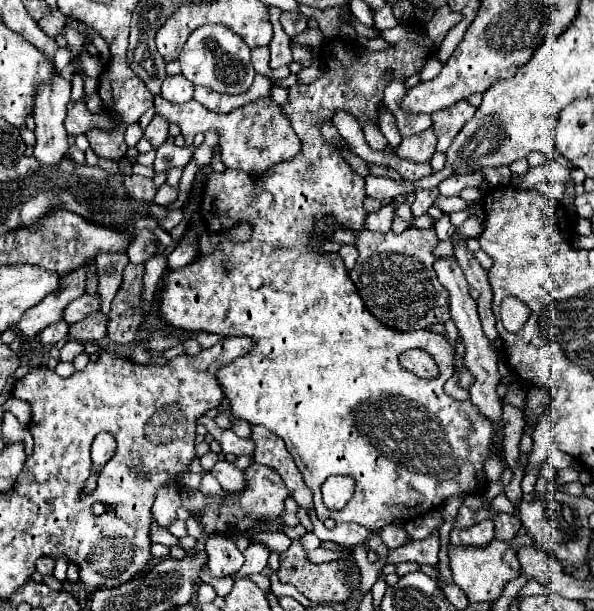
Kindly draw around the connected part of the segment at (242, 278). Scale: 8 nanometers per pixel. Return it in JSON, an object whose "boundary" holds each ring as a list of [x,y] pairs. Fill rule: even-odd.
{"boundary":[[[408,24],[412,36],[406,38],[406,40],[400,40],[396,42],[394,46],[390,46],[388,50],[380,50],[380,52],[370,52],[370,50],[362,50],[358,52],[358,48],[354,48],[354,44],[350,42],[344,42],[340,38],[330,38],[326,40],[322,46],[320,46],[320,60],[324,64],[324,72],[316,82],[312,84],[294,84],[290,90],[288,90],[288,102],[282,106],[284,110],[284,116],[290,120],[290,126],[292,130],[298,134],[300,138],[300,154],[298,158],[294,160],[288,160],[288,162],[282,162],[282,164],[276,164],[272,166],[264,176],[260,178],[252,178],[248,174],[244,174],[242,170],[232,170],[232,168],[226,168],[222,174],[212,174],[212,178],[208,178],[208,186],[204,186],[204,192],[202,192],[202,202],[200,202],[200,216],[206,224],[206,228],[214,234],[220,234],[222,240],[218,242],[216,250],[212,254],[202,254],[196,258],[196,262],[190,262],[188,266],[182,266],[178,270],[166,270],[164,272],[164,286],[162,286],[162,296],[160,296],[160,318],[164,322],[168,322],[172,328],[178,328],[178,330],[186,330],[186,332],[212,332],[212,334],[218,334],[218,336],[248,336],[252,340],[252,350],[240,358],[236,358],[234,362],[230,362],[228,366],[222,366],[218,370],[218,382],[222,384],[222,390],[226,394],[226,398],[230,400],[230,412],[234,418],[238,420],[246,420],[248,424],[252,426],[264,426],[268,428],[272,434],[280,436],[284,442],[286,442],[286,448],[288,452],[292,454],[296,465],[302,474],[302,480],[304,484],[312,490],[314,494],[314,510],[316,510],[316,516],[320,520],[326,520],[326,518],[332,518],[336,522],[356,522],[364,528],[368,528],[370,532],[378,530],[378,528],[384,528],[388,526],[394,518],[402,518],[402,520],[410,520],[426,510],[432,510],[432,508],[438,508],[446,498],[454,496],[454,494],[476,494],[484,488],[486,484],[486,478],[484,478],[484,460],[488,458],[490,450],[492,450],[492,444],[494,444],[494,422],[490,422],[486,416],[480,416],[478,408],[472,404],[472,402],[458,402],[454,400],[452,396],[448,396],[444,392],[444,384],[446,380],[454,374],[454,366],[452,366],[452,356],[454,356],[454,348],[448,344],[448,340],[436,332],[430,332],[430,330],[418,330],[418,332],[398,332],[398,330],[390,330],[388,326],[382,326],[364,306],[362,298],[358,296],[356,292],[356,286],[354,282],[348,278],[348,272],[344,268],[344,262],[342,258],[336,254],[336,252],[324,252],[324,250],[314,250],[310,246],[306,246],[310,242],[310,238],[320,238],[320,240],[330,240],[334,230],[328,228],[326,224],[326,218],[332,216],[336,220],[336,224],[340,228],[350,228],[350,230],[364,230],[364,220],[366,220],[366,210],[362,208],[362,202],[366,198],[366,190],[364,190],[364,178],[360,174],[354,172],[354,168],[342,158],[340,150],[330,144],[322,132],[320,132],[320,126],[322,122],[326,120],[332,120],[332,114],[338,112],[338,110],[344,110],[348,114],[352,114],[360,126],[364,126],[366,122],[376,122],[378,124],[378,110],[382,106],[382,96],[384,96],[384,88],[394,82],[394,80],[406,80],[414,74],[418,74],[422,68],[424,68],[424,62],[426,58],[430,58],[430,54],[434,54],[438,50],[438,44],[434,44],[430,38],[428,38],[428,32],[422,24]],[[238,224],[250,224],[252,226],[252,236],[246,240],[246,242],[234,242],[230,238],[226,238],[226,232],[232,230],[234,226]],[[408,348],[420,348],[420,350],[426,350],[434,362],[438,364],[440,368],[440,376],[438,378],[432,378],[432,380],[422,380],[418,376],[414,376],[412,372],[404,370],[402,364],[400,364],[400,354],[406,352]],[[330,474],[348,474],[356,480],[356,492],[352,496],[352,500],[340,510],[340,512],[332,512],[332,510],[326,510],[324,502],[322,502],[322,492],[320,492],[320,486],[322,482],[330,476]]]}

